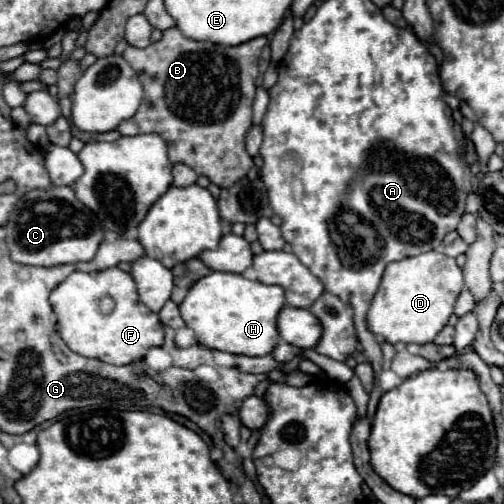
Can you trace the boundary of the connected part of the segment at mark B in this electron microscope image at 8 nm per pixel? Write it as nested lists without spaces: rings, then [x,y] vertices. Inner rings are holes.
[[[171,27],[163,33],[161,41],[151,43],[145,49],[127,47],[123,57],[127,63],[137,71],[139,81],[143,83],[143,103],[137,113],[123,121],[117,131],[121,135],[139,135],[139,133],[155,133],[165,139],[169,149],[171,163],[189,165],[197,175],[205,175],[211,183],[219,185],[221,189],[231,187],[239,179],[247,177],[249,169],[253,167],[253,157],[245,149],[245,137],[251,129],[251,105],[255,99],[255,79],[259,75],[259,55],[261,49],[267,45],[265,37],[251,39],[237,47],[223,47],[203,41],[193,41],[181,35],[177,27]]]

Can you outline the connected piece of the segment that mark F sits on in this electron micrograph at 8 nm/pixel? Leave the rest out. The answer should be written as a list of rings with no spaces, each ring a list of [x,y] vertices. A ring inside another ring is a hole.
[[[117,267],[99,273],[73,271],[51,291],[49,303],[57,315],[57,331],[61,339],[71,351],[83,357],[93,357],[111,365],[127,365],[143,359],[147,349],[163,345],[163,325],[159,317],[139,301],[133,277]],[[103,295],[115,299],[115,311],[111,315],[103,315],[97,309],[97,299]]]

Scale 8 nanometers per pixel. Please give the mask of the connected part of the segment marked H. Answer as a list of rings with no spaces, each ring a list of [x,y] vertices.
[[[213,271],[189,289],[179,309],[185,325],[195,331],[199,345],[233,355],[261,357],[269,355],[279,341],[277,313],[283,305],[285,295],[279,285],[263,285],[237,273]]]

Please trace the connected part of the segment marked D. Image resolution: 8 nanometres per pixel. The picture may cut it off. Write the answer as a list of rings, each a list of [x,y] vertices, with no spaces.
[[[427,251],[417,257],[393,261],[385,267],[381,285],[367,313],[367,327],[383,341],[395,343],[431,343],[447,325],[457,295],[463,291],[463,273],[453,257]]]

